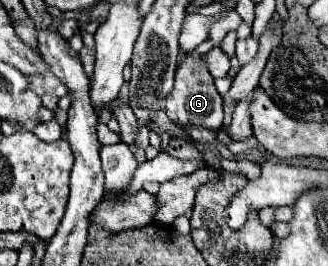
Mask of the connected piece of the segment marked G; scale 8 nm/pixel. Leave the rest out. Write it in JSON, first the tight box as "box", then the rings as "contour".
{"box":[165,54,223,130],"contour":[[[185,54],[181,66],[175,72],[175,86],[173,92],[165,98],[165,112],[167,116],[181,126],[201,126],[209,130],[219,130],[223,126],[223,98],[213,86],[213,76],[207,72],[205,60],[201,54]]]}

